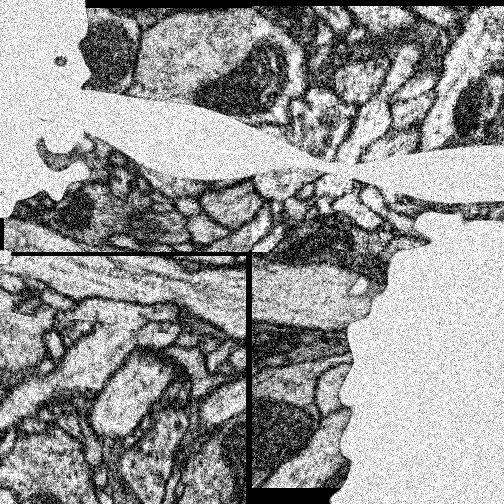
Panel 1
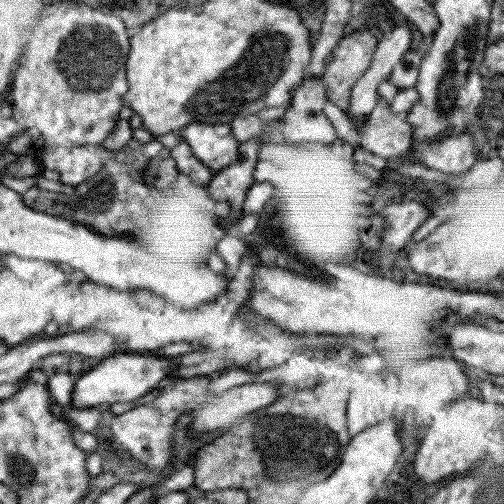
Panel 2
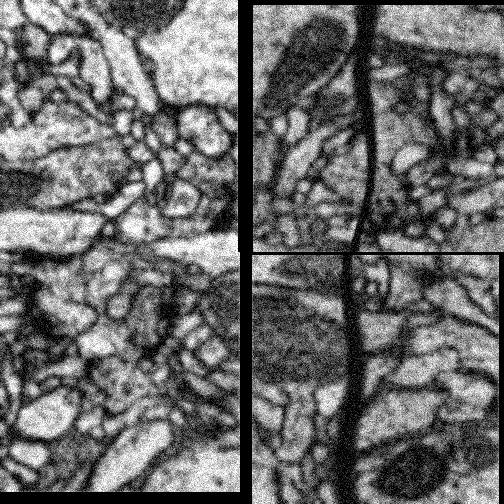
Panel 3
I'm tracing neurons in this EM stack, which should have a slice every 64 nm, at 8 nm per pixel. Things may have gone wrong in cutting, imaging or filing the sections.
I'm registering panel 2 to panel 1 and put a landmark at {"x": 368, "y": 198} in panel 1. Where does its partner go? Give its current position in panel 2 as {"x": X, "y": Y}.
{"x": 351, "y": 158}

